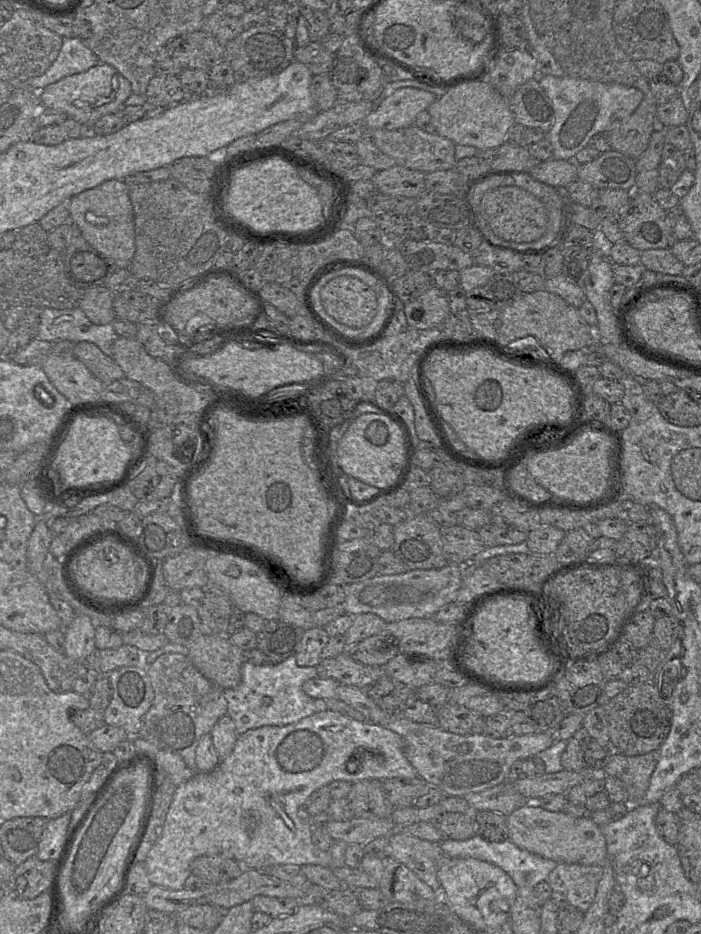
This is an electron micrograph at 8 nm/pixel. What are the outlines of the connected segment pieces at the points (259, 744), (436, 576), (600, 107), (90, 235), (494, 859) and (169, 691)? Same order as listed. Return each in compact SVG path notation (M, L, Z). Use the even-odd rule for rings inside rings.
M321 708L316 713L307 716L300 721L285 726L262 726L250 729L241 735L238 735L235 746L230 755L221 760L219 765L211 772L195 772L194 776L187 782L176 787L172 802L169 806L162 833L155 842L145 859L145 867L148 877L153 885L169 888L172 890L181 890L185 888L185 882L191 873L191 863L199 856L218 855L225 858L231 858L240 863L245 869L263 870L273 865L292 864L297 866L320 865L331 867L331 854L329 851L322 851L316 847L312 841L312 820L306 813L306 802L309 796L317 789L328 786L334 781L347 781L355 783L364 779L387 780L390 778L414 778L417 773L414 767L407 759L404 752L404 741L402 737L392 730L389 730L379 724L359 721L340 712L327 708Z
M446 564L433 569L406 569L398 574L377 574L357 583L343 585L343 611L352 616L374 613L385 622L411 617L432 617L444 605L454 602L461 587L462 567Z
M539 75L538 81L550 99L553 109L553 125L547 132L551 143L553 159L574 160L575 155L583 148L590 146L592 138L598 133L607 133L614 124L628 119L643 99L643 93L635 88L622 84L610 84L572 78Z
M108 180L72 197L66 204L69 221L77 226L83 237L103 256L111 259L118 268L128 268L135 253L135 225L128 185L123 180Z
M480 835L465 840L443 838L439 843L440 848L450 858L473 858L491 863L507 873L517 887L534 888L538 883L545 881L549 873L556 867L557 862L533 854L518 847L508 838L500 842L487 841Z
M178 653L160 656L150 665L147 675L154 699L142 718L137 737L180 755L191 770L198 771L195 756L200 738L210 734L217 721L227 714L228 703L223 689L205 678L188 656Z

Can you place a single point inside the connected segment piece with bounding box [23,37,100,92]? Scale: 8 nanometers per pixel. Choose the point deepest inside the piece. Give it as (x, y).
(75, 56)

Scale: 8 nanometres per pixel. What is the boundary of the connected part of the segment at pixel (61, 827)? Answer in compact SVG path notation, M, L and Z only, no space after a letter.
M66 813L48 821L36 854L38 859L58 862L62 858L73 829L73 827L69 829L70 820L70 813Z

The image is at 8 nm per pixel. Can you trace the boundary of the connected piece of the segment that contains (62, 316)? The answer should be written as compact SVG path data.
M78 307L71 310L41 309L37 337L55 343L69 340L73 343L91 342L112 357L112 344L119 336L113 324L96 325Z

